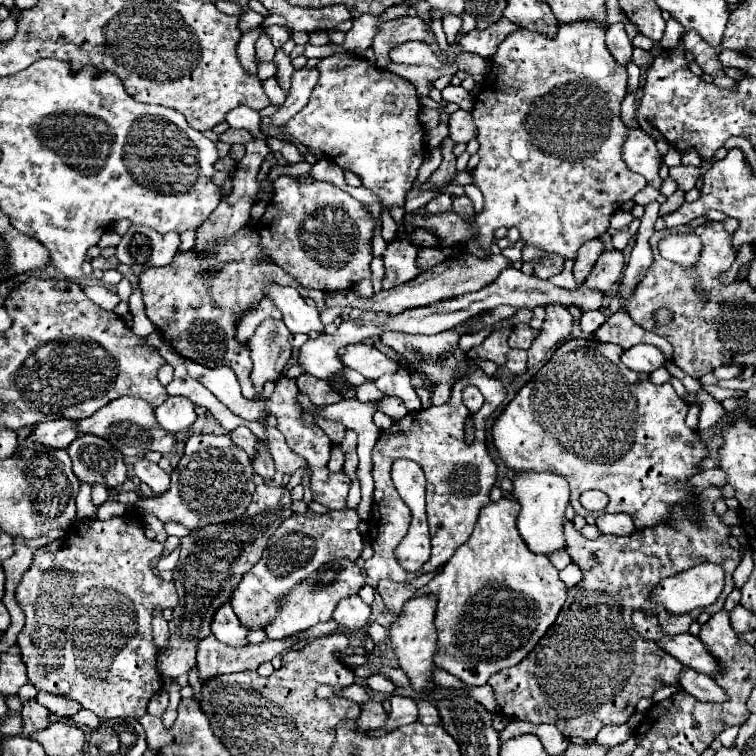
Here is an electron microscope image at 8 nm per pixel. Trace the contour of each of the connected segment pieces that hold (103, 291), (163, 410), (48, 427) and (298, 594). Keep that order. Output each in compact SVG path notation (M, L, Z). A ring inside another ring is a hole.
M85 286L83 292L89 296L89 300L93 300L97 306L101 306L103 310L113 310L119 304L119 296L111 290L107 290L105 286Z
M171 396L157 408L155 418L159 426L165 428L165 432L173 434L179 430L187 430L197 420L197 412L191 400L183 396Z
M53 420L41 422L31 428L29 440L43 444L47 448L67 448L77 438L77 422L71 420Z
M345 558L327 562L325 566L315 570L305 582L301 582L293 592L289 592L287 598L283 598L277 618L265 628L267 636L269 638L287 638L287 636L307 630L319 622L327 622L331 618L337 602L343 598L355 596L363 584L365 584L365 576L355 562L345 560Z

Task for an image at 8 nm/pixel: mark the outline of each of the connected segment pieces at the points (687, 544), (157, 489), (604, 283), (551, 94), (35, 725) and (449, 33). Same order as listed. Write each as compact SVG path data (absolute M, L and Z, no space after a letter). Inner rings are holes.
M709 486L699 494L693 494L693 506L675 504L669 512L669 520L651 528L637 530L629 536L599 536L597 540L587 540L573 528L573 522L565 524L567 552L569 556L583 568L583 580L567 590L567 600L555 620L555 624L547 630L547 634L539 640L535 650L521 660L517 666L505 668L489 678L491 688L495 690L497 710L505 716L527 720L533 724L555 724L565 738L579 736L583 740L595 740L597 732L607 724L625 724L629 716L635 712L635 706L641 698L651 698L655 690L661 686L679 686L679 672L683 672L683 664L675 660L671 654L663 652L653 640L643 640L639 632L633 628L631 614L639 608L647 612L647 616L657 616L661 632L665 636L683 634L689 630L691 622L697 620L701 610L687 612L683 616L671 616L665 608L649 602L649 592L657 586L657 582L665 576L683 572L701 562L721 564L725 570L725 588L719 596L719 610L723 608L725 598L733 590L733 570L741 560L739 550L731 550L729 546L729 526L717 516L715 502L723 498L721 488Z
M141 458L135 462L135 476L147 484L153 494L163 494L169 488L169 474L165 470L161 470L155 462L149 462L147 458Z
M611 250L611 252L603 252L597 260L597 264L593 266L591 274L583 280L585 288L593 288L593 290L615 290L617 282L621 280L623 274L623 266L625 266L625 256L619 250Z
M579 20L575 24L559 24L557 26L557 34L553 38L547 38L547 36L539 36L539 32L531 32L527 28L521 28L517 32L513 32L511 36L507 36L501 44L499 44L499 50L497 54L491 58L491 78L489 78L489 86L479 90L479 94L475 96L475 106L473 106L473 118L475 118L475 124L477 124L477 140L481 144L479 148L479 156L481 156L481 162L479 166L475 166L473 170L469 170L471 178L477 182L477 188L483 192L483 198L485 198L485 206L481 212L475 212L471 216L471 220L463 220L463 216L459 216L455 210L449 210L449 212L443 212L443 214L429 214L429 216L413 216L413 214L407 214L405 222L411 226L411 228L425 228L429 234L433 234L441 246L449 248L449 246L455 246L455 244L467 244L469 240L475 240L483 250L489 250L491 248L491 238L495 234L497 228L505 226L505 228L511 228L515 226L525 244L527 246L535 246L535 248L541 248L545 252L555 252L563 258L575 258L577 256L577 250L587 242L587 240L593 240L593 238L599 238L603 232L607 232L609 228L609 218L613 212L617 212L617 208L621 208L623 202L631 200L641 188L647 186L647 182L643 180L643 176L631 172L625 162L621 160L621 144L625 140L625 124L621 122L619 118L619 112L621 112L621 100L627 92L627 70L625 66L617 64L617 60L611 56L611 52L607 50L605 46L605 24L603 22L595 22L595 20Z
M27 700L23 704L21 714L23 714L23 724L25 724L21 736L31 736L35 730L41 730L41 728L45 728L49 724L47 722L47 716L49 716L47 708L37 704L37 700Z
M448 14L443 17L442 25L446 34L447 42L453 45L455 43L456 34L461 28L462 19L453 14Z

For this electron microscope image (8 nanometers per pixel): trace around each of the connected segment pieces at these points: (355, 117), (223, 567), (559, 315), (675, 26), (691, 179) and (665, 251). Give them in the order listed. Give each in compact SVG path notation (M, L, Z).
M347 50L321 58L317 70L319 70L319 82L313 88L307 106L283 126L273 126L271 118L265 116L261 120L263 134L275 136L279 140L283 138L285 142L291 142L293 138L297 144L307 146L311 154L321 152L327 158L333 156L335 164L339 164L343 170L355 172L363 180L363 186L371 188L383 200L385 208L403 206L405 194L411 190L411 182L417 178L417 170L425 160L425 146L423 146L425 132L419 122L421 102L417 98L415 86L393 72L373 66L365 58L349 54Z
M265 482L255 488L253 502L243 516L227 524L205 526L201 536L181 538L181 558L173 570L173 582L189 586L177 586L181 590L181 602L173 610L173 618L169 622L171 636L167 640L167 648L157 654L157 670L163 678L177 678L195 666L197 642L211 634L209 624L213 612L231 598L241 576L259 560L275 528L293 516L291 504L291 490L287 490L285 484L277 486L273 482Z
M547 304L545 312L547 312L547 316L541 326L541 334L529 348L529 362L527 362L529 368L539 364L555 344L567 340L571 334L571 328L573 328L573 316L567 306Z
M669 18L669 20L667 20L667 28L665 28L665 34L663 34L663 38L659 40L661 48L665 48L665 50L671 50L671 48L679 46L679 42L681 42L683 34L685 34L685 28L683 28L683 26L681 26L677 20Z
M675 166L675 168L671 168L669 170L669 174L671 174L671 178L679 184L679 188L683 188L683 190L691 190L693 186L695 186L695 182L699 180L699 168L695 168L695 166Z
M693 232L685 236L667 236L659 242L659 252L663 258L671 262L677 262L681 266L691 266L695 264L701 252L701 240Z

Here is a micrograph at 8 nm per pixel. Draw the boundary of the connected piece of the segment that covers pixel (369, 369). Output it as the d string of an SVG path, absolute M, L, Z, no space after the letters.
M367 342L347 344L341 356L341 362L343 366L361 372L369 380L377 380L379 376L391 374L397 370L397 364L393 360L389 360L385 354L381 354L375 346Z

